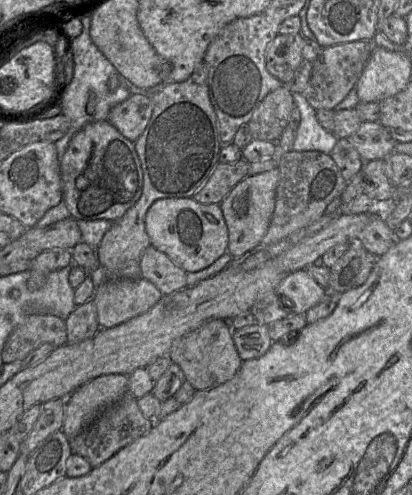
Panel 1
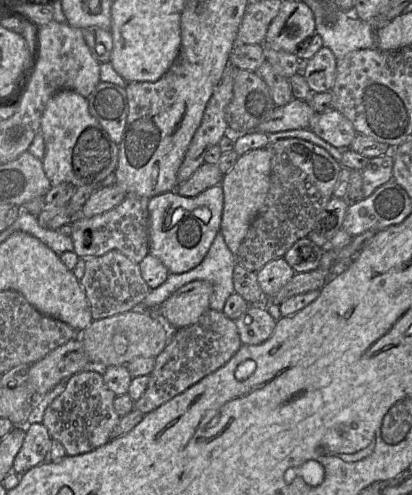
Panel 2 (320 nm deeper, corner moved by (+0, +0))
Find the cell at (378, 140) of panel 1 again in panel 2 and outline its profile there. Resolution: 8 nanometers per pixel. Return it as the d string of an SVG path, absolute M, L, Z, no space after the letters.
M337 110L316 113L309 129L338 149L348 149L357 135L351 121Z

